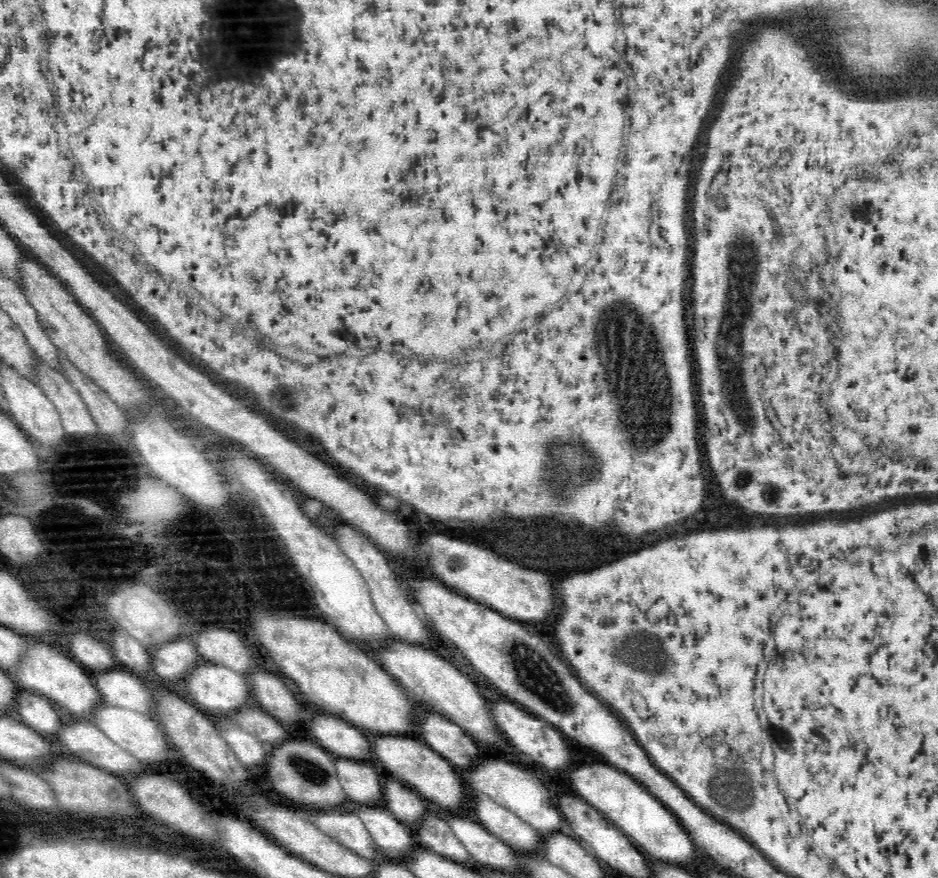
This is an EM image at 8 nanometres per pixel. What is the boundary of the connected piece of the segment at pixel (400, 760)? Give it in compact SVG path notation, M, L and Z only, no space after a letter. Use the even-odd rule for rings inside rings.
M366 734L366 739L370 741L372 756L378 762L382 762L386 772L390 772L390 776L400 780L404 786L418 792L424 800L430 800L436 806L446 808L446 810L460 808L460 804L466 800L464 784L462 784L460 776L454 772L454 768L444 757L440 756L438 752L434 752L434 749L428 745L416 742L412 738L390 736L390 734L386 734L386 736L384 734L372 734L372 736Z

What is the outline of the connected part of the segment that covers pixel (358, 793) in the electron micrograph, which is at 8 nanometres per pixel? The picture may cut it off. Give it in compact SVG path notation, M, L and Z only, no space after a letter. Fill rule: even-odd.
M336 760L335 770L338 781L344 789L348 802L354 804L364 804L364 806L385 806L382 798L382 780L376 776L376 770L364 764L358 764L354 760Z

